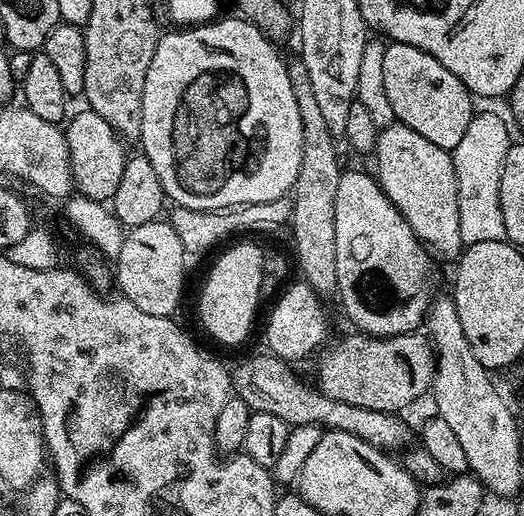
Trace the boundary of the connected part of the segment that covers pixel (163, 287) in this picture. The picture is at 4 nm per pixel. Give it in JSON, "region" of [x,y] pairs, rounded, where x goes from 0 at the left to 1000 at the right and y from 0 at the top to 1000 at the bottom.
{"region":[[[311,422],[277,430],[237,455],[227,494],[216,504],[216,543],[235,576],[277,609],[332,614],[349,581],[349,502],[349,471],[324,430]]]}

